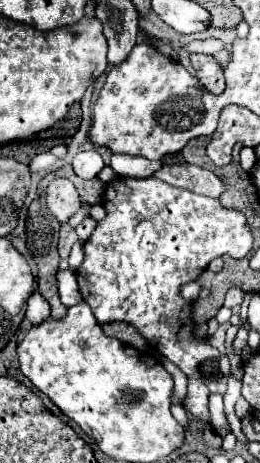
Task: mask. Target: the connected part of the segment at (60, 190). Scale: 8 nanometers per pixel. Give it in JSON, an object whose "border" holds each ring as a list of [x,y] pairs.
{"border":[[[55,178],[49,186],[47,186],[47,206],[49,210],[53,212],[53,216],[65,224],[69,220],[69,216],[73,216],[79,206],[81,206],[81,200],[79,200],[79,194],[77,194],[77,188],[73,186],[71,180],[67,178]]]}

